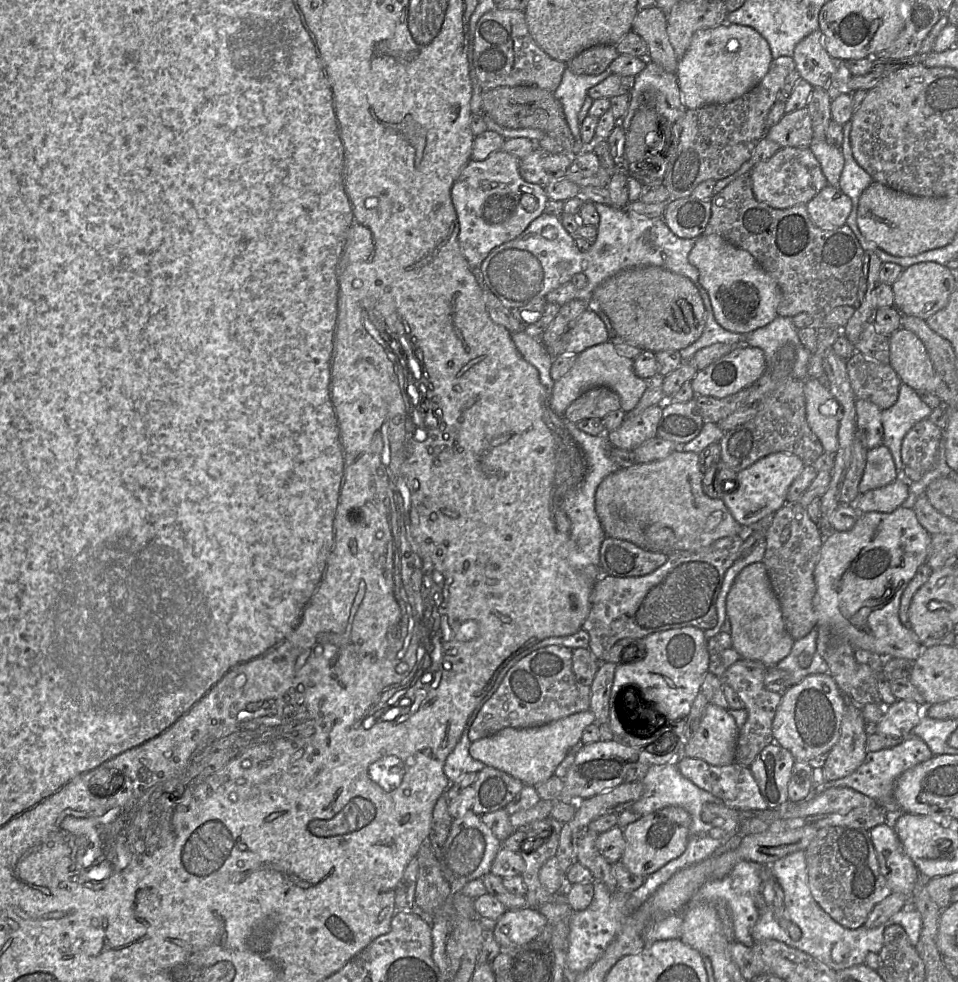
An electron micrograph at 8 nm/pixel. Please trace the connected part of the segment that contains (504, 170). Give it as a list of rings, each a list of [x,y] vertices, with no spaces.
[[[501,149],[482,161],[471,159],[452,186],[451,198],[459,222],[458,242],[472,269],[478,269],[494,248],[521,234],[545,209],[548,197],[544,187],[521,177],[519,160]]]

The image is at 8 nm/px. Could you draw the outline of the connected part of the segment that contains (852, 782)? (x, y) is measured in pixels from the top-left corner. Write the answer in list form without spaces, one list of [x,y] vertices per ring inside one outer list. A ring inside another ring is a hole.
[[[909,734],[902,743],[892,748],[867,752],[864,761],[852,774],[835,781],[825,781],[815,790],[812,789],[811,796],[820,794],[830,788],[849,787],[872,798],[876,805],[889,813],[890,817],[895,816],[901,813],[894,797],[897,779],[908,769],[931,759],[933,756],[929,747],[922,739],[914,734]]]

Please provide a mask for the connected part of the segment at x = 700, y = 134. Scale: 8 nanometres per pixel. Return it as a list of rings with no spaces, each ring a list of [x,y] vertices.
[[[790,56],[773,59],[769,71],[761,82],[743,96],[724,104],[710,104],[697,109],[688,109],[682,122],[679,143],[668,150],[670,161],[667,165],[663,184],[668,189],[670,199],[690,197],[695,188],[706,180],[721,180],[735,173],[744,162],[748,161],[759,141],[767,135],[767,115],[777,101],[777,94],[786,77],[795,69],[795,61]]]

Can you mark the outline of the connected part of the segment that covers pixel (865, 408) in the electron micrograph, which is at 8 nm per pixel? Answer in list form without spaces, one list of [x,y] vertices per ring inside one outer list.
[[[857,399],[856,425],[858,436],[867,449],[883,444],[882,410],[869,400]]]

